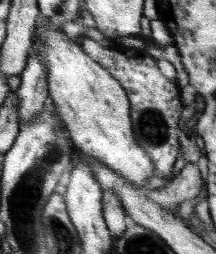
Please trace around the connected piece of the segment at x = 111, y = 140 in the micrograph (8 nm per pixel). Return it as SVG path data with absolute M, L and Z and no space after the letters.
M44 16L38 17L38 29L35 35L40 38L43 55L46 56L46 66L49 66L49 89L51 100L54 102L62 122L66 123L70 130L71 138L74 138L75 146L78 146L85 155L97 159L111 170L118 172L129 182L135 183L140 189L145 190L145 183L153 176L153 163L141 146L135 142L134 130L131 120L131 105L125 89L105 70L99 63L90 58L82 46L77 45L61 29L56 29L50 19Z

